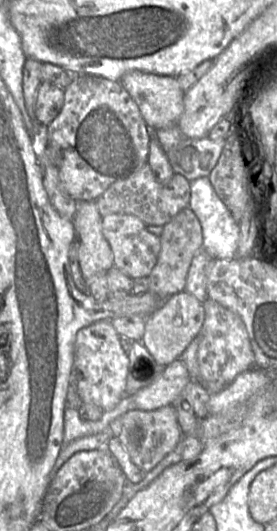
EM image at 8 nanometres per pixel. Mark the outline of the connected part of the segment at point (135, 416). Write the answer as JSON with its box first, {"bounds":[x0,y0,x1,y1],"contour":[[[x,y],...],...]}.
{"bounds":[109,405,182,472],"contour":[[[172,405],[156,410],[131,410],[114,419],[109,430],[120,440],[132,462],[142,471],[149,472],[170,453],[182,439],[176,410]]]}

